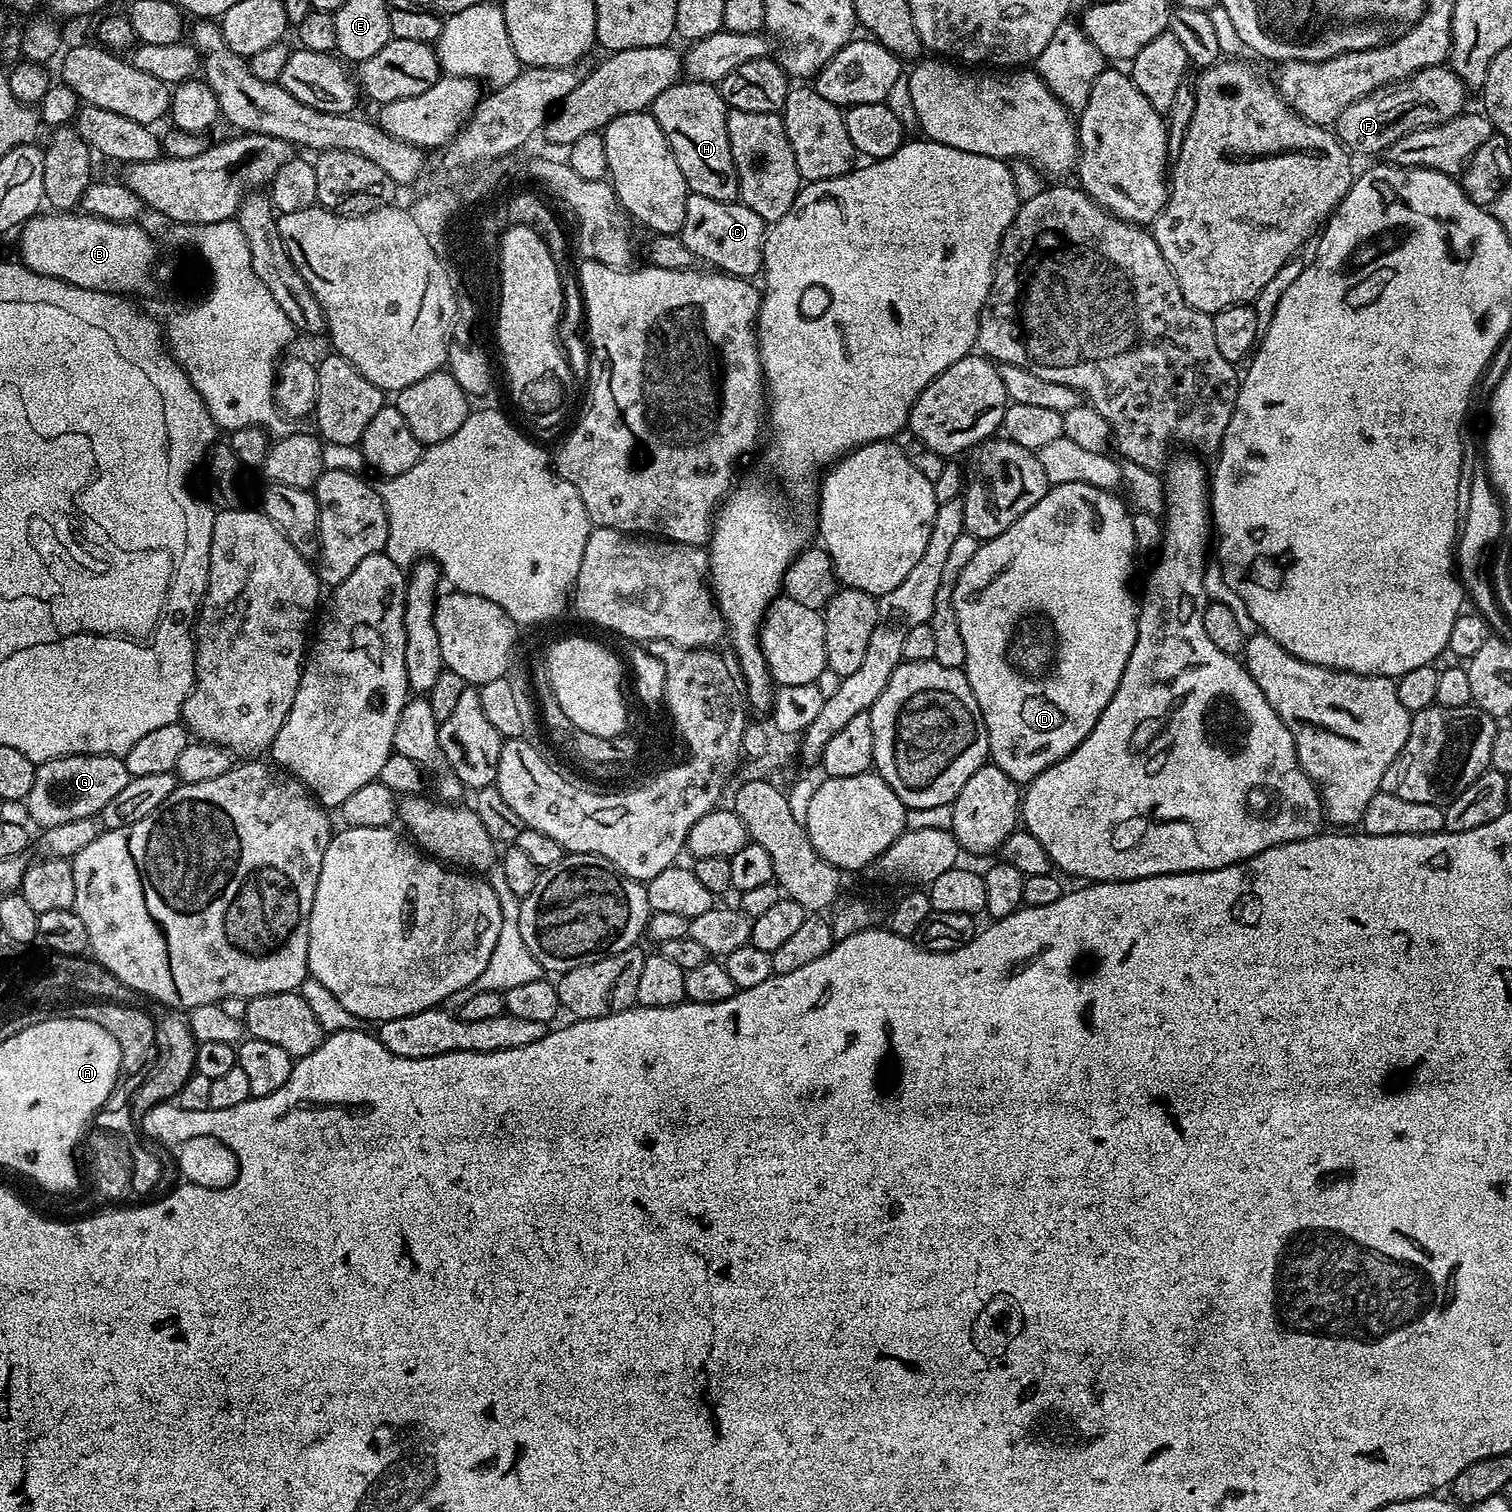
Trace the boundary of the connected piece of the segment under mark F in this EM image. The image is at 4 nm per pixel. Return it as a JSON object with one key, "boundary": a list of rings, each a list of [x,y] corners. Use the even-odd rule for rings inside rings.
{"boundary":[[[1439,64],[1415,72],[1396,84],[1382,86],[1366,94],[1366,98],[1358,98],[1358,102],[1350,102],[1350,106],[1346,106],[1346,110],[1342,110],[1337,118],[1334,131],[1349,153],[1361,152],[1364,156],[1372,156],[1375,152],[1384,154],[1389,146],[1398,142],[1398,138],[1414,130],[1444,124],[1461,115],[1466,108],[1464,99],[1467,96],[1470,96],[1470,92],[1462,78],[1455,76],[1451,67]]]}

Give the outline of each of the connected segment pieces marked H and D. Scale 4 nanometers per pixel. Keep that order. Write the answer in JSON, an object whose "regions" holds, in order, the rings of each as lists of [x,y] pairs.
{"regions":[[[[685,79],[683,82],[674,83],[666,90],[662,90],[662,94],[654,98],[650,111],[652,117],[658,122],[662,134],[666,134],[666,142],[674,154],[674,162],[678,162],[678,170],[682,170],[682,178],[686,178],[689,193],[702,198],[735,201],[738,196],[738,178],[734,158],[730,154],[730,134],[726,130],[730,109],[720,97],[719,87]]],[[[1066,482],[1049,487],[1041,500],[1034,502],[1010,530],[998,534],[992,540],[981,543],[979,550],[966,562],[966,566],[958,574],[956,585],[952,591],[954,610],[958,618],[958,630],[962,630],[962,642],[966,642],[966,662],[963,674],[970,682],[970,690],[974,690],[974,698],[978,698],[978,706],[982,710],[984,725],[988,731],[988,755],[991,763],[998,766],[1017,786],[1027,786],[1034,777],[1042,774],[1050,766],[1054,766],[1062,758],[1066,758],[1094,730],[1102,710],[1114,698],[1114,690],[1118,690],[1118,682],[1122,678],[1122,670],[1126,670],[1126,662],[1130,662],[1130,654],[1134,650],[1134,642],[1138,634],[1140,610],[1138,596],[1132,593],[1132,556],[1137,555],[1134,542],[1133,513],[1129,505],[1116,497],[1115,491],[1086,486],[1082,482]]]]}

